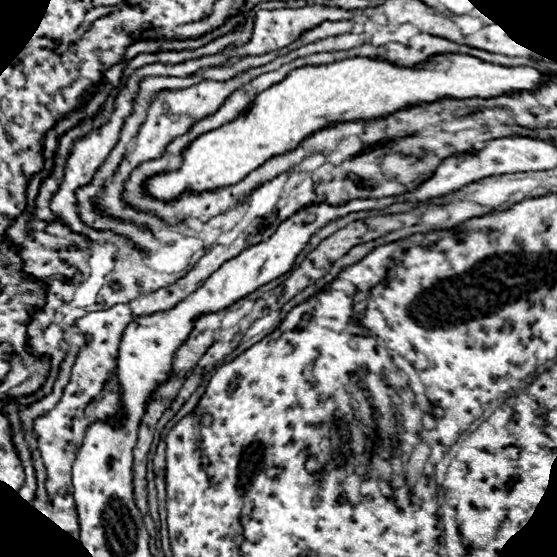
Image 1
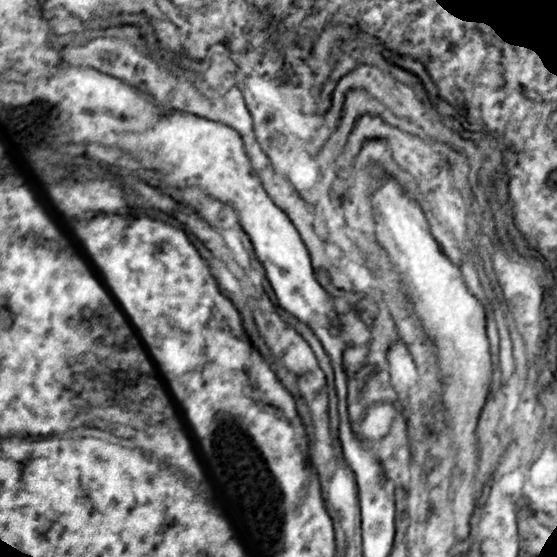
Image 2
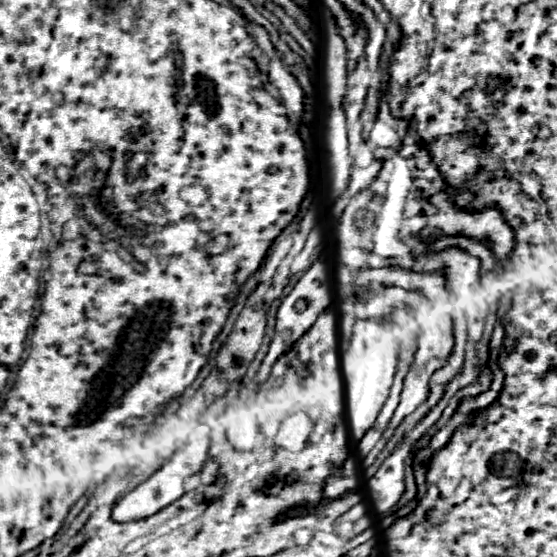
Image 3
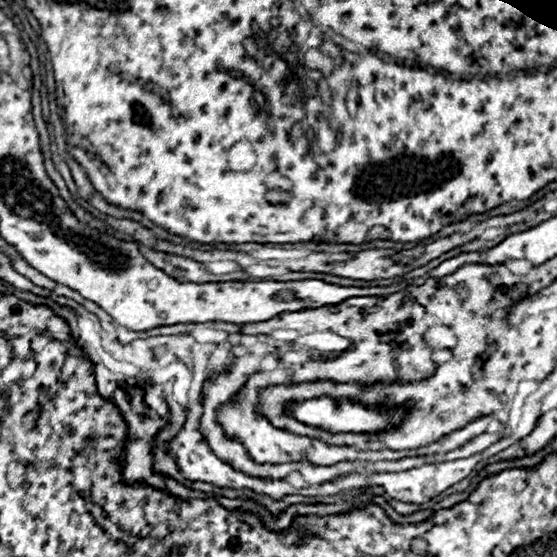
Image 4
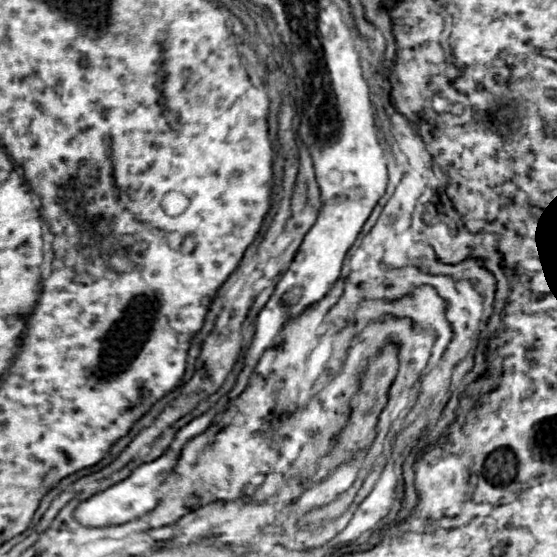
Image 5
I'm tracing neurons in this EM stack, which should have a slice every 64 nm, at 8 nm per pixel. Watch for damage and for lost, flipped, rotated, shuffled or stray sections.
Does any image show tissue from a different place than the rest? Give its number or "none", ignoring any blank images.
none

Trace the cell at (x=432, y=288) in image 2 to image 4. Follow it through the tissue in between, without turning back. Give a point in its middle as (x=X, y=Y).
(x=326, y=413)

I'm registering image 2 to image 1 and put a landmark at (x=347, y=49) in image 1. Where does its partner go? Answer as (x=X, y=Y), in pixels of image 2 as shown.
(x=502, y=361)

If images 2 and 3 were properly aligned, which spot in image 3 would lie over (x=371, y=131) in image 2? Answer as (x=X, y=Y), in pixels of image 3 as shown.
(x=432, y=292)

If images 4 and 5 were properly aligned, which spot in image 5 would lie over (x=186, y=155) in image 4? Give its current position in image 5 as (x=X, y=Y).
(x=199, y=149)

